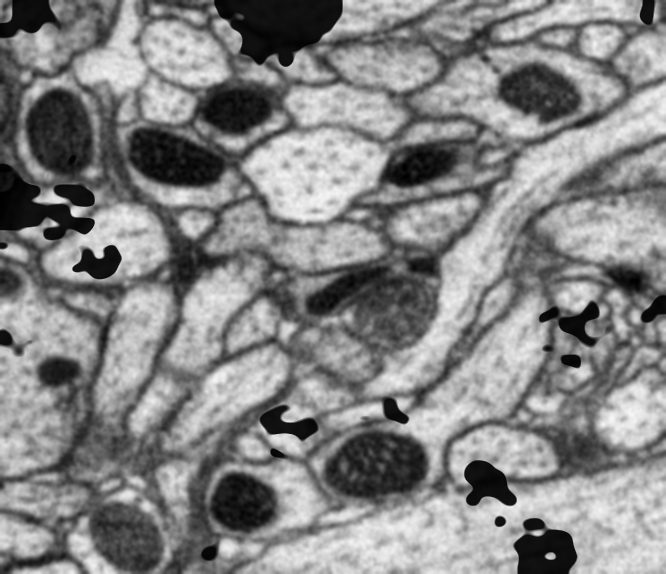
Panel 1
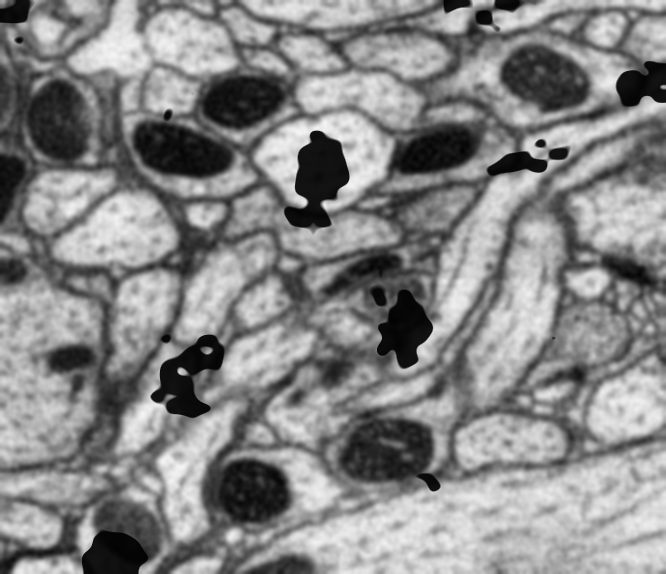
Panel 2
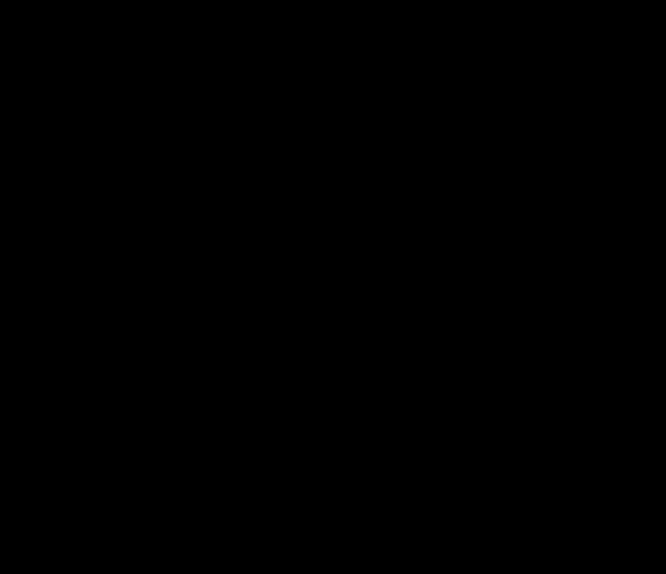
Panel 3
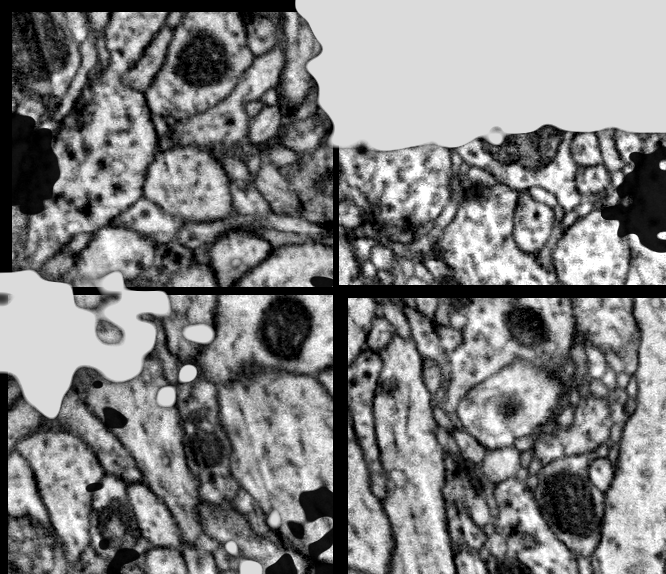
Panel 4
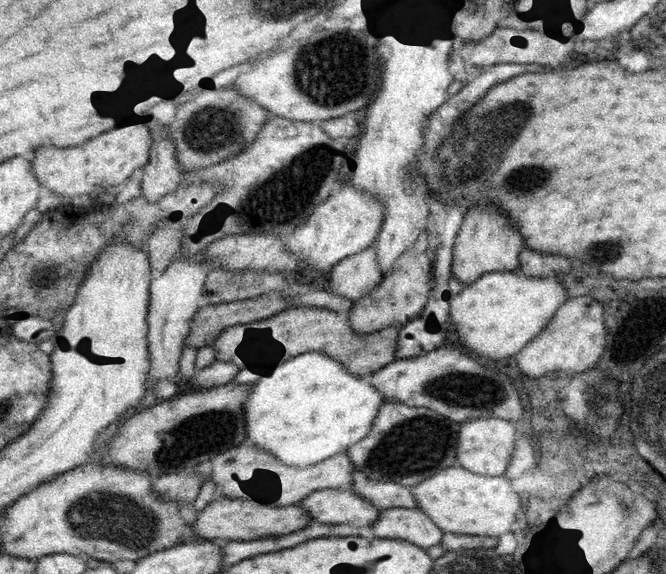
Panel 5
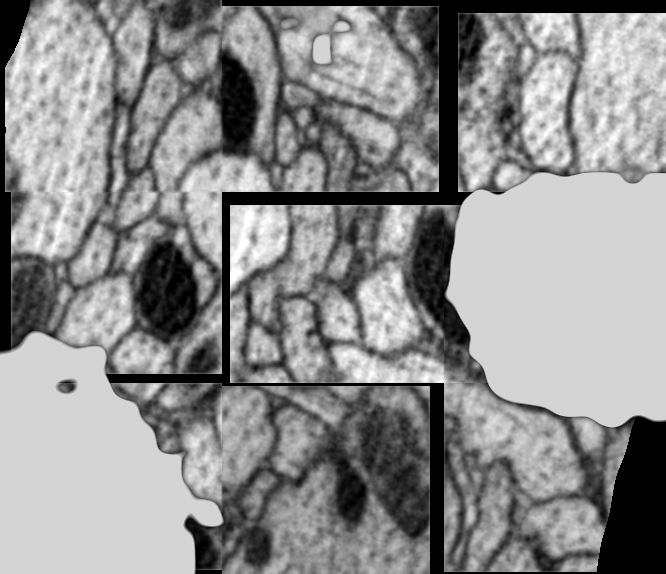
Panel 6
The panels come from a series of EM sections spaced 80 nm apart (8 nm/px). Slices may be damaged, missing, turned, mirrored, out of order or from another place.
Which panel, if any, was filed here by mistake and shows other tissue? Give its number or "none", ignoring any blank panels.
4

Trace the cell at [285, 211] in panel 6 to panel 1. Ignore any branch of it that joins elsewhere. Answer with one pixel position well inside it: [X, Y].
[306, 177]

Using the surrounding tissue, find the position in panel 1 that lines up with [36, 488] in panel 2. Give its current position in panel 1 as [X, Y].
[34, 497]

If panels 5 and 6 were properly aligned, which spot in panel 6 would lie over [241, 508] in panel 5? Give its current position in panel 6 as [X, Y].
[163, 123]

